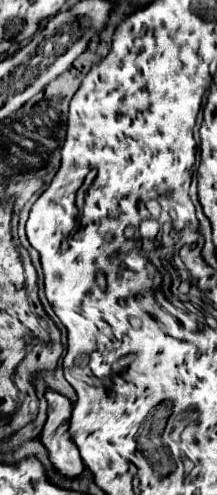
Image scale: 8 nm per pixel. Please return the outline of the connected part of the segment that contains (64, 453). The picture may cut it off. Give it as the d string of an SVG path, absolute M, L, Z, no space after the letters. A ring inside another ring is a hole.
M52 390L46 392L46 400L48 400L48 420L44 424L40 440L50 456L54 472L64 478L76 478L82 474L84 464L68 432L68 422L72 414L70 400Z

